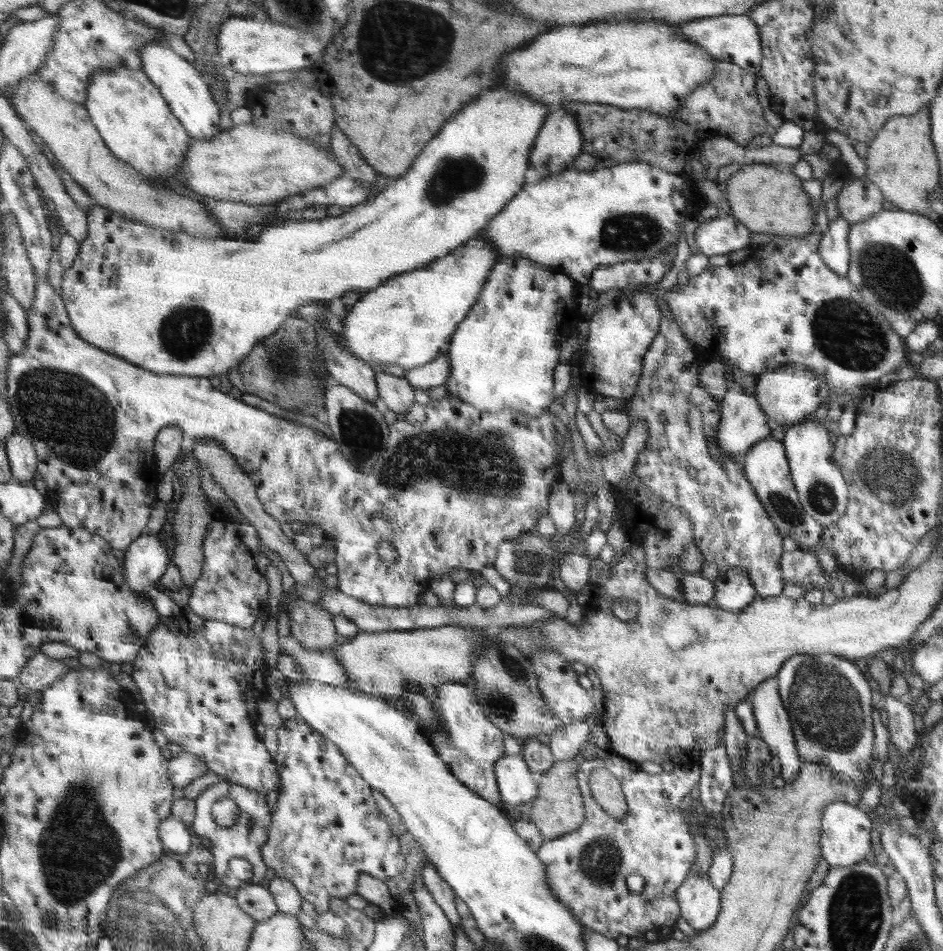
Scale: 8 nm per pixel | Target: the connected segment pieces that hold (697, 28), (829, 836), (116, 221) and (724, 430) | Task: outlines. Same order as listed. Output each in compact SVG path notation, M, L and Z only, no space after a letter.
M747 14L720 15L686 21L680 23L680 35L694 46L705 50L710 56L737 64L745 71L758 73L758 76L761 76L761 60L764 58L761 49L761 30Z
M841 800L829 804L821 820L821 860L826 861L830 866L853 866L853 864L862 863L866 854L870 852L870 828L872 828L871 818L864 814L864 811L860 812L858 805Z
M496 86L481 93L476 99L463 106L448 120L441 128L441 132L431 139L420 157L409 168L405 175L390 183L383 192L379 192L374 198L364 203L354 205L346 209L342 214L334 217L326 217L322 220L286 220L282 225L264 228L257 239L250 241L245 238L220 238L210 240L192 236L190 233L178 232L164 228L152 228L152 225L140 222L132 222L124 215L118 216L118 211L96 204L89 213L90 238L84 242L75 258L74 265L65 271L63 276L63 300L70 312L74 328L78 334L88 342L124 357L130 363L136 364L145 370L161 373L162 375L185 375L212 377L224 374L242 363L242 356L246 356L252 348L257 346L260 340L274 334L280 326L294 314L294 310L306 306L308 303L330 302L332 299L341 298L345 292L359 291L368 292L370 289L380 287L397 275L408 273L429 266L436 260L450 255L468 240L473 239L479 231L488 227L494 218L514 198L518 191L524 186L524 174L529 166L529 154L533 150L533 144L540 134L541 126L552 110L545 104L530 100L525 94L512 92L509 88Z
M728 370L727 391L723 396L722 415L720 427L717 430L717 440L720 443L721 451L725 454L738 457L738 452L742 454L742 459L745 454L754 446L754 442L759 442L762 438L768 438L770 428L766 426L768 418L764 416L761 405L757 403L755 396L755 387L744 391L735 380L732 379L732 372Z

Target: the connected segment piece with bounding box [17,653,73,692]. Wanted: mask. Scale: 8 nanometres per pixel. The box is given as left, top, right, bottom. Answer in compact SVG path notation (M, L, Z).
M38 653L25 666L25 670L17 679L29 691L46 691L53 684L60 682L73 668L64 659L50 658L44 653Z

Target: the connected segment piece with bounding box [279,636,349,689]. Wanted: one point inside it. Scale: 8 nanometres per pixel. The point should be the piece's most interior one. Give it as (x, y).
(323, 666)

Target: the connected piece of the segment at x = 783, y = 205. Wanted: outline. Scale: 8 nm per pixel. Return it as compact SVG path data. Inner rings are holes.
M754 162L742 165L742 168L733 174L726 185L726 196L730 206L731 215L741 221L751 233L774 234L775 236L800 237L812 233L812 228L817 232L818 226L812 222L812 208L808 202L808 195L802 190L802 182L797 175L790 171L778 170L770 163Z

